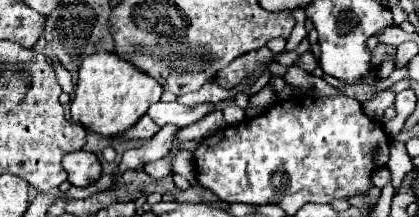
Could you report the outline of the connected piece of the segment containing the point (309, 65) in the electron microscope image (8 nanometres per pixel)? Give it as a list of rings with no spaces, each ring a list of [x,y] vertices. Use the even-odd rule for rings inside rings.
[[[307,51],[301,55],[294,64],[301,66],[301,68],[309,73],[318,67],[318,62],[311,51]]]

